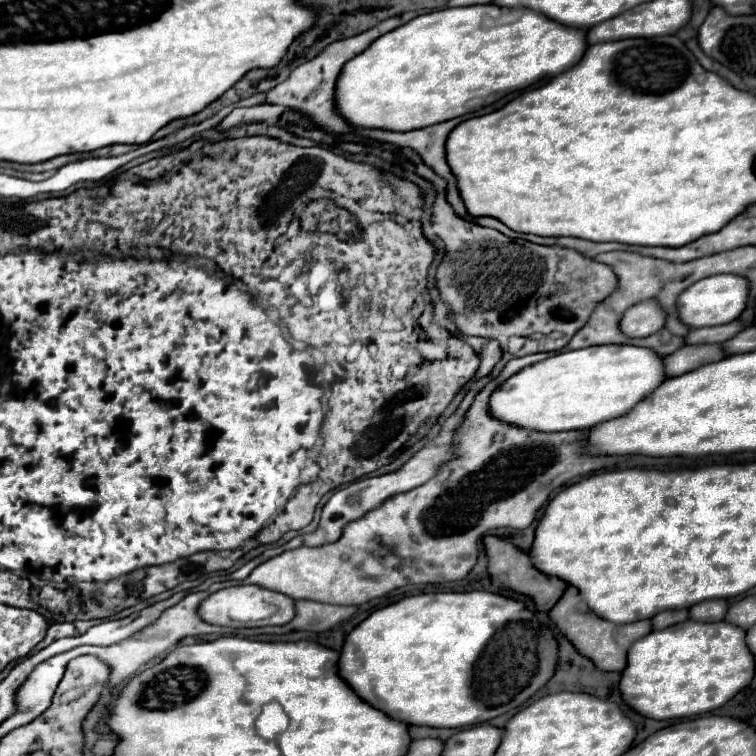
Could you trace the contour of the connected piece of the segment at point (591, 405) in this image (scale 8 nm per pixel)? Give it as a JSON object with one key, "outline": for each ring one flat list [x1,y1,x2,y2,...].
{"outline":[[590,346,574,352,560,352,542,362,530,364,504,380,488,400,488,412,496,420,538,432,558,432,558,430,588,430,600,422,624,416,634,408,642,398,646,398,658,384,664,382,662,376,662,358,648,348,638,346]]}

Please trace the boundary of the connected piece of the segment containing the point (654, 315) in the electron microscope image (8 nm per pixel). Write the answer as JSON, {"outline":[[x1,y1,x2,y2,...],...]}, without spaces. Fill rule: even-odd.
{"outline":[[636,304,622,314,620,332,628,338,646,338,664,328,666,316,658,312,658,304]]}

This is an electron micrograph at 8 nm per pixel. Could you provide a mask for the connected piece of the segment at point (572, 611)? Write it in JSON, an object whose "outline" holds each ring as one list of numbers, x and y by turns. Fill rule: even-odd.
{"outline":[[574,586,566,588,566,592,558,600,558,604,550,610,550,618,560,628,560,632,572,642,576,652,590,658,596,664,596,668,600,668,604,672,620,672,620,670,624,670,626,654,628,654,630,644,636,642,638,638,646,636,652,630,650,620,632,622,632,624,612,624,612,622,604,622,604,620,596,618,592,612,586,610,586,606,584,606,584,602,580,598,580,592]]}

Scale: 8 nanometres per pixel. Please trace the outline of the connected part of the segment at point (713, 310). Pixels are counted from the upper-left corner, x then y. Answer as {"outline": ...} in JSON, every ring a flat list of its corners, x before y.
{"outline":[[710,276,704,280,698,280,690,288,686,288,676,304,678,304,678,318,688,328,704,328,704,326,720,326,736,320,742,310,746,308,746,282,742,276]]}

